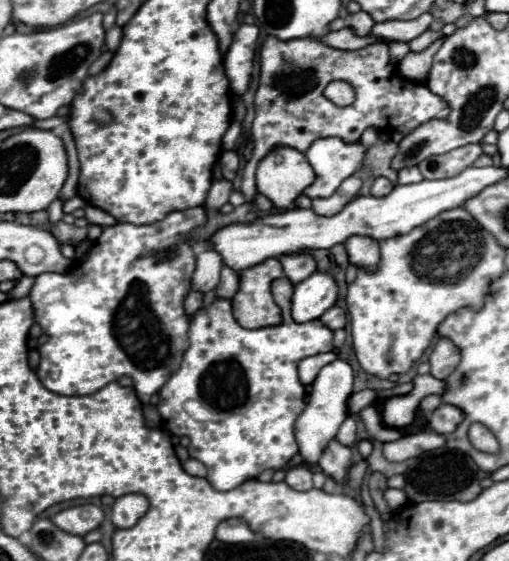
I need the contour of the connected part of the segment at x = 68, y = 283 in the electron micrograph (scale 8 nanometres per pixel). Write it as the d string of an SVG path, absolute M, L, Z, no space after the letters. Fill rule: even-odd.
M203 207L169 213L165 221L153 225L117 223L105 227L101 237L91 245L87 259L77 263L71 273L43 273L37 275L31 287L31 301L35 307L35 321L41 325L49 341L39 347L41 363L37 369L39 381L59 395L91 395L111 381L129 375L141 403L149 403L161 385L181 365L181 353L189 347L187 329L189 317L183 311L183 299L189 291L189 275L195 269L195 257L185 235L205 223ZM175 247L177 255L171 261L159 261L163 251Z

